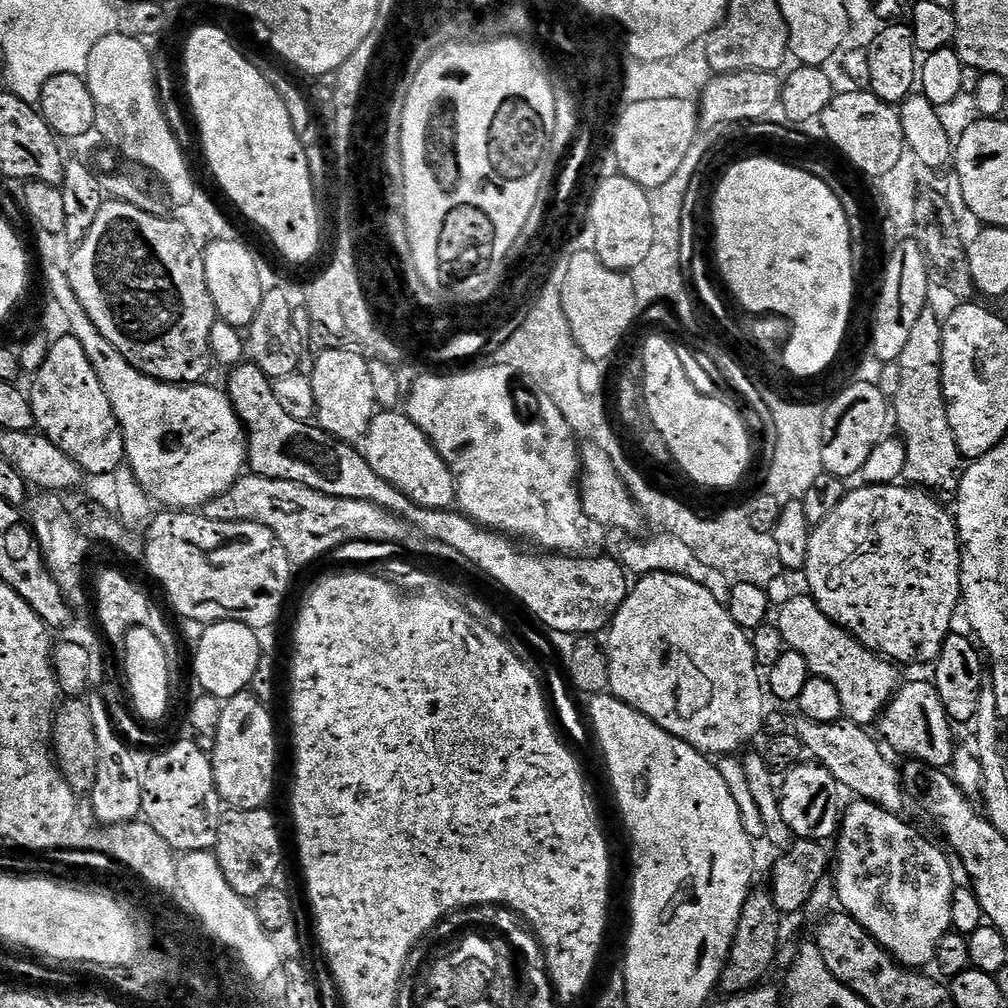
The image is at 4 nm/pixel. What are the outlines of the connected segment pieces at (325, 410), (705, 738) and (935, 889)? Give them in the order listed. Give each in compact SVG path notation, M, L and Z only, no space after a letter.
M347 346L327 349L319 353L315 360L316 365L310 369L316 399L315 423L325 432L329 432L335 440L363 441L370 422L378 411L368 360L356 352L351 352Z
M674 573L641 575L631 585L628 596L616 612L615 618L610 621L610 627L606 632L607 636L606 651L608 654L608 665L610 666L608 692L615 696L617 700L622 701L623 704L629 704L633 710L653 720L662 730L666 730L672 736L676 736L682 742L686 742L692 748L697 748L699 752L703 752L712 758L739 753L753 743L751 740L756 735L758 737L761 735L766 713L766 706L764 706L765 685L762 683L761 669L754 658L751 635L742 626L738 626L738 622L734 622L734 618L728 613L727 603L723 599L715 597L714 594L710 593L704 586L699 585L698 582Z
M857 799L855 803L856 804L850 805L849 808L847 805L847 807L843 809L838 839L835 841L835 844L837 844L836 852L834 848L834 879L836 882L836 898L839 907L847 912L849 916L853 916L898 963L904 965L906 968L914 968L917 970L927 969L927 964L929 967L936 959L936 947L938 946L938 942L942 942L942 938L947 932L953 931L952 919L950 918L950 906L952 905L954 890L958 887L958 880L952 877L953 861L946 855L943 847L941 847L942 849L935 848L922 833L915 832L906 821L899 820L902 818L897 815L897 813L888 812L886 809L880 808L878 804L872 804L868 800Z

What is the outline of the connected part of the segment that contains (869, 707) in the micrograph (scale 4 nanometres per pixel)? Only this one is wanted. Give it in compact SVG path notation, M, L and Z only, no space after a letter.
M803 595L790 597L781 606L780 617L775 617L785 645L806 658L811 675L826 678L826 682L834 685L838 698L842 698L842 710L847 719L863 726L875 725L902 684L901 669L893 661L871 652L852 633L835 624L811 595Z

